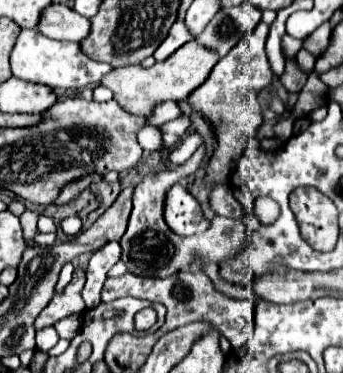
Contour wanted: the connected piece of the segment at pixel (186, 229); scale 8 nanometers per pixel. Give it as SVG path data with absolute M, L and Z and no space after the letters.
M173 185L167 193L165 221L177 235L199 235L211 227L203 217L197 199L181 185Z

